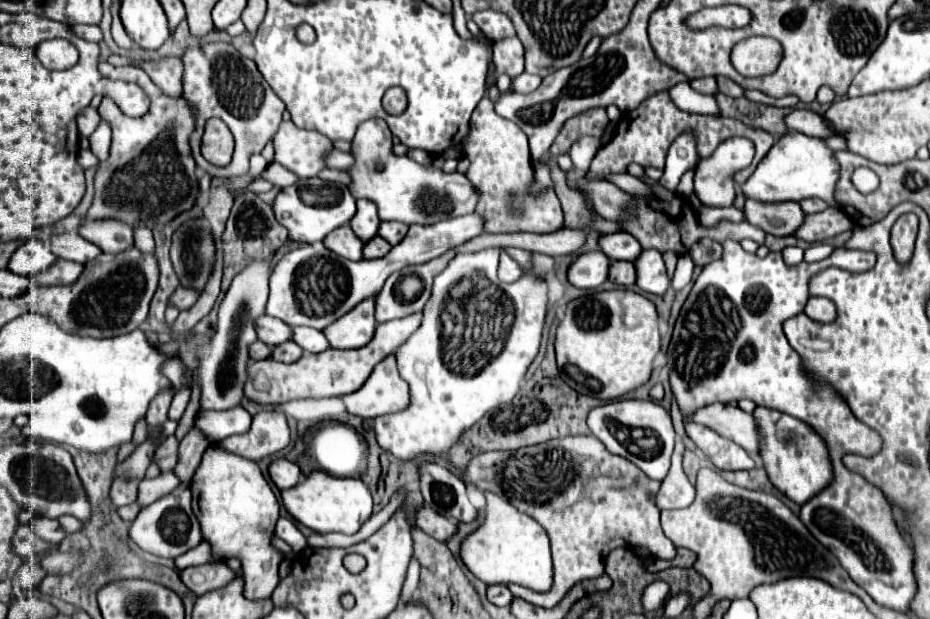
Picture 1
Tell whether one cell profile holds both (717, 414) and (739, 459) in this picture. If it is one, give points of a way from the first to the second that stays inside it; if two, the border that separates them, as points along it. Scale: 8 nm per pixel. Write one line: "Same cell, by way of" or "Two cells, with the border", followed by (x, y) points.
Two cells, with the border (696, 423), (708, 426), (712, 431), (731, 439), (746, 451)

